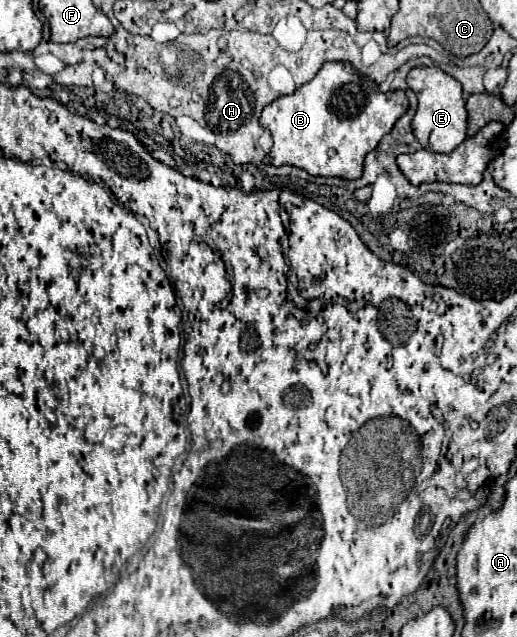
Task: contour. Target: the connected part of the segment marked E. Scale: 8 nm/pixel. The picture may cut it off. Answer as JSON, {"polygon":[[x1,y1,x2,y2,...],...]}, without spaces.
{"polygon":[[414,67,408,73,408,87,418,97,418,109,412,119,412,131,424,149,434,153,452,153,468,131,468,113,462,97,462,85,436,67]]}

